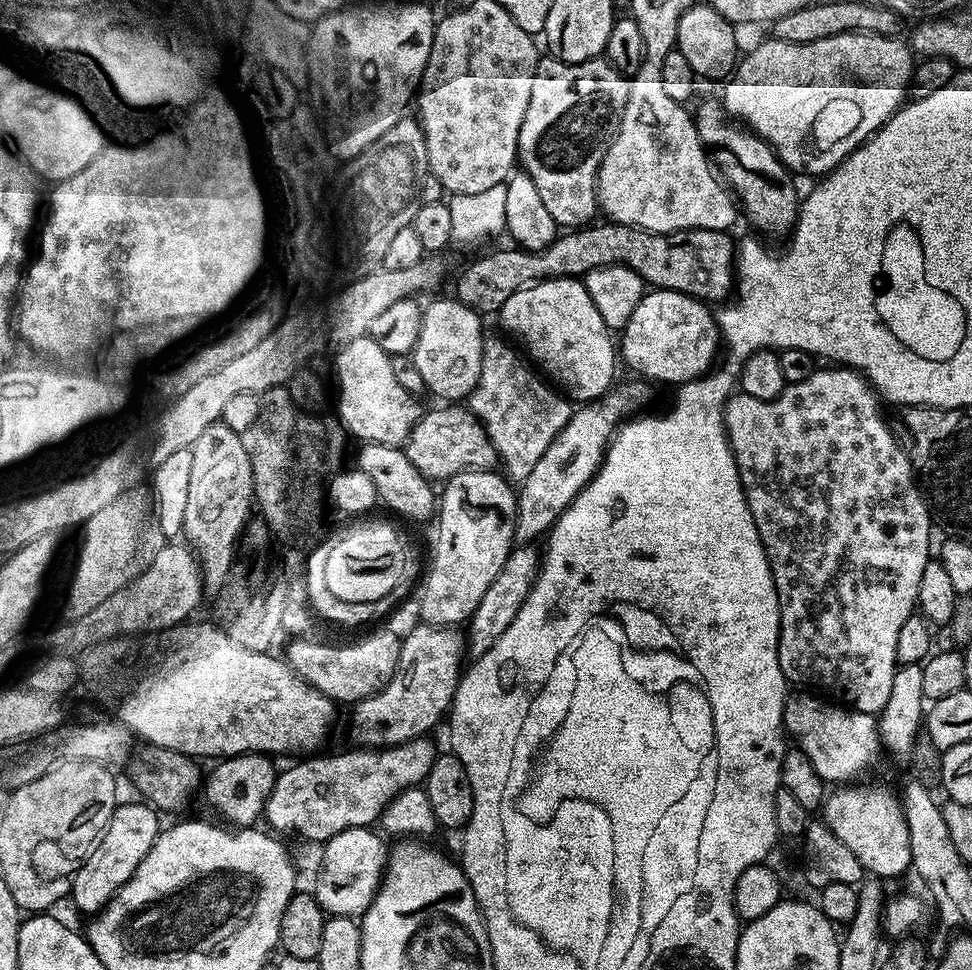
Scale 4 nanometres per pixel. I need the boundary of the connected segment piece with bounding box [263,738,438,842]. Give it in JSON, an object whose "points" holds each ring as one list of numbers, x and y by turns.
{"points":[[421,738,419,740,411,740,406,744,400,744,397,748,381,748,379,750,356,750,360,752,342,752,338,756,326,756,322,760,316,760,320,758,304,758,296,764,293,768,288,768,279,773,276,778,276,786,272,791,270,798,266,806,264,807,263,819,268,820,267,827,271,829,273,833,284,834,280,832,293,832,296,836,301,836,304,840,320,840,319,842,327,842,330,838,334,838,334,834,342,834,344,830,350,830,351,828,367,828,375,825,379,821,380,816,386,810,386,806,389,802,395,798,398,794,402,794,407,788,418,788,423,785,427,780,430,770,434,766,438,755,438,749,431,744,431,739]]}

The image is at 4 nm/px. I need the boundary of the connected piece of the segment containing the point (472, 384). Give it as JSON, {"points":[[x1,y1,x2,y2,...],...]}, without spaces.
{"points":[[449,298,449,300,436,300,427,305,424,311,424,331,420,335,420,341,416,344,416,351,411,353,411,360,416,362,416,370,424,379,424,384,436,396,441,396,444,402,460,402,471,396,480,382,484,366,484,324,481,313,471,308,469,304,463,304,461,300]]}

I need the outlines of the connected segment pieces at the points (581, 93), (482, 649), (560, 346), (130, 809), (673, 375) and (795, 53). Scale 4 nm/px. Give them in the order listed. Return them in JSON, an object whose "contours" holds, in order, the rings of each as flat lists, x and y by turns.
{"contours":[[[548,54,536,68,530,106,527,107,526,118,518,136,518,160,523,171,538,186,546,210,550,210,550,218,554,218,561,229,575,230,597,219,600,167,604,165,606,154,618,134,631,93,629,77,623,76,606,58,571,64]],[[532,546,513,549,506,558,498,578,494,578,486,594,482,594,482,602,478,602,470,621,472,629,467,629,466,632,466,648,471,655,473,652,473,657,479,658,486,654,486,650,490,650,490,646,494,646,494,642,498,642,498,638,506,634,506,626,510,626,510,622,518,618,518,610,522,610,522,602,526,602,542,567,541,553,535,552,534,549]],[[556,276,553,280,543,280,540,284,536,284,532,288,518,290,518,294,514,294,511,298,506,298,506,302,500,308,498,313,498,319,504,323,504,328,509,332,509,334,507,333,509,337,517,336,517,338,524,343,525,349,523,348,523,351,525,353,532,352,533,357,531,356,531,359,535,361,538,365,539,371,543,373,545,377,551,378,557,385,565,384,566,387,572,388,570,396,573,401,591,402,593,400,599,400,605,392,609,391,609,389,613,387,614,381,617,379,617,377,615,378,616,372,612,369,612,352,614,356,614,340,612,344,613,333,606,326,606,322,602,322,602,314,598,314,598,306,594,306,594,298,590,298,590,294,586,290,583,279,573,278,570,276]],[[121,803,117,807,98,851,73,876,70,900,76,903,78,911,92,912,91,914,103,912,140,869,140,863,146,858,146,854,150,854,154,842,160,837,162,823,160,824,161,817,157,809,147,803,139,803]],[[674,290,645,291,638,306,634,306,634,314,630,314,630,322,626,322,622,330,624,341,618,344,625,366,645,381,657,380,660,384,676,386,707,376,717,363,716,355,722,352,720,327,716,325,713,309,708,308,711,307,705,301]],[[847,32,805,44,768,38,765,44,758,45,745,60,743,57,737,63,736,71,723,85,722,103,728,115,762,137,789,170,796,174,809,172,820,178,839,168,852,151,883,128,884,123,909,99,913,84,914,53,903,39,894,36]]]}

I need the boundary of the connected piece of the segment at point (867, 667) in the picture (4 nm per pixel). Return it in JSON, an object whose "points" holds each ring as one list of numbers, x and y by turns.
{"points":[[820,366,814,374,810,374,810,378,788,384,782,390,782,394,774,400,750,398,750,394,737,391,729,396,728,404,724,408,724,429,728,431,728,444,736,455,740,485,744,487,748,509,756,523,762,546,766,550,766,558,778,594,780,675,789,685,800,684,796,686,804,690,815,690,851,708,853,712,873,714,879,714,890,700,890,690,894,686,898,667,896,662,898,633,901,632,906,618,910,618,917,611,918,582,922,579,922,570,926,570,930,559,928,547,932,544,932,528,934,529,934,521,928,514,928,503,924,500,916,473,912,471,912,463,908,461,902,446,894,438,886,416,884,420,883,414,880,413,879,403,881,404,881,401,877,393,861,373,847,366]]}

